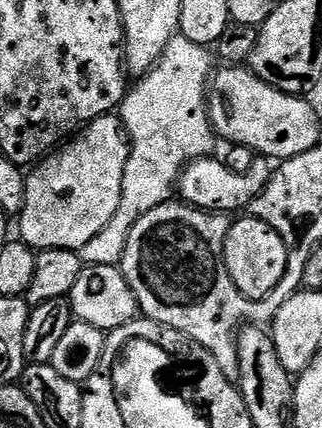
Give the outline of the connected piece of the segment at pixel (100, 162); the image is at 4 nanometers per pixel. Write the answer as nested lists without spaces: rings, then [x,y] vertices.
[[[110,115],[95,119],[64,147],[32,166],[25,178],[23,211],[19,214],[20,240],[35,251],[79,251],[91,243],[91,239],[95,239],[95,235],[99,235],[99,231],[111,223],[115,211],[119,211],[123,171],[127,171],[130,148],[129,133],[120,116]]]

